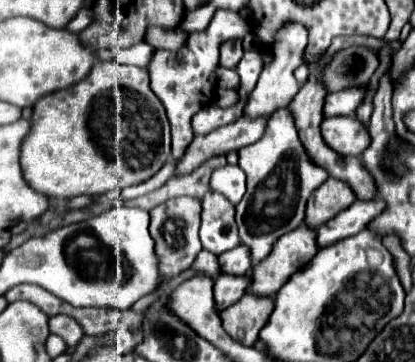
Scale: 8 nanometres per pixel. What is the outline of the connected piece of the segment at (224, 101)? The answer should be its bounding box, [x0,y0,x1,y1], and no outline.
[219,88,241,108]

